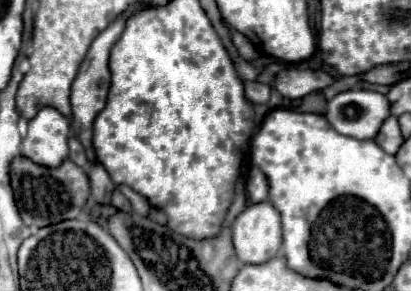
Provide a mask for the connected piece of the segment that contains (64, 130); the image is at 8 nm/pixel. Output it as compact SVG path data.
M45 106L29 120L29 132L23 140L21 154L43 166L59 166L67 158L69 120L55 108Z

